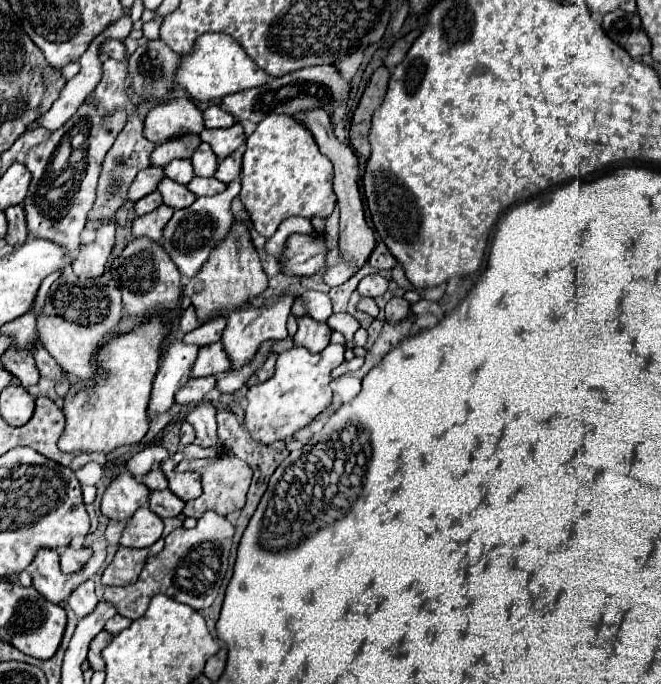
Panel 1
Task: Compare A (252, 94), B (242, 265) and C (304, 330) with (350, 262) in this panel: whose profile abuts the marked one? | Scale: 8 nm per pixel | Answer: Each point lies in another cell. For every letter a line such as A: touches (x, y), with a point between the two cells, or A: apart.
A: touches (312, 110)
B: apart
C: apart

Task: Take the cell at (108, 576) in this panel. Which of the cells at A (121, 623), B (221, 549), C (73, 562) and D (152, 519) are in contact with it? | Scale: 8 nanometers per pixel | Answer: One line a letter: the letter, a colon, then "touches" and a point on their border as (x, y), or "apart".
A: apart
B: touches (140, 572)
C: apart
D: touches (141, 547)

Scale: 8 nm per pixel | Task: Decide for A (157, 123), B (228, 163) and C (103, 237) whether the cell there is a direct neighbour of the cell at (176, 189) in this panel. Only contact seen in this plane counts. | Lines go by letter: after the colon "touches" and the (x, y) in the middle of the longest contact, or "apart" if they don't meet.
A: apart
B: apart
C: apart

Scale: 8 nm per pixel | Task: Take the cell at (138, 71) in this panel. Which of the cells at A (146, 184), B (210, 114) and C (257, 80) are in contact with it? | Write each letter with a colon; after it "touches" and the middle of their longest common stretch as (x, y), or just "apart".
A: apart
B: apart
C: touches (176, 72)

